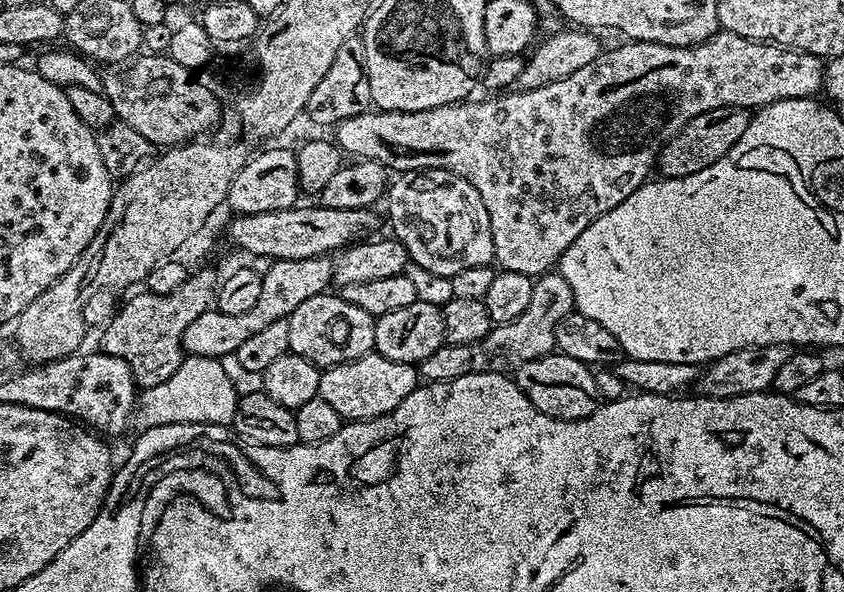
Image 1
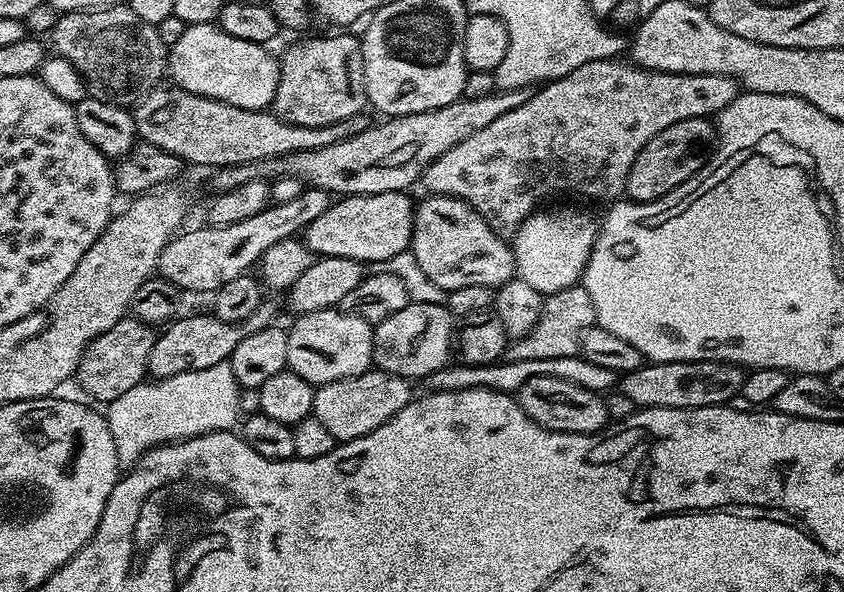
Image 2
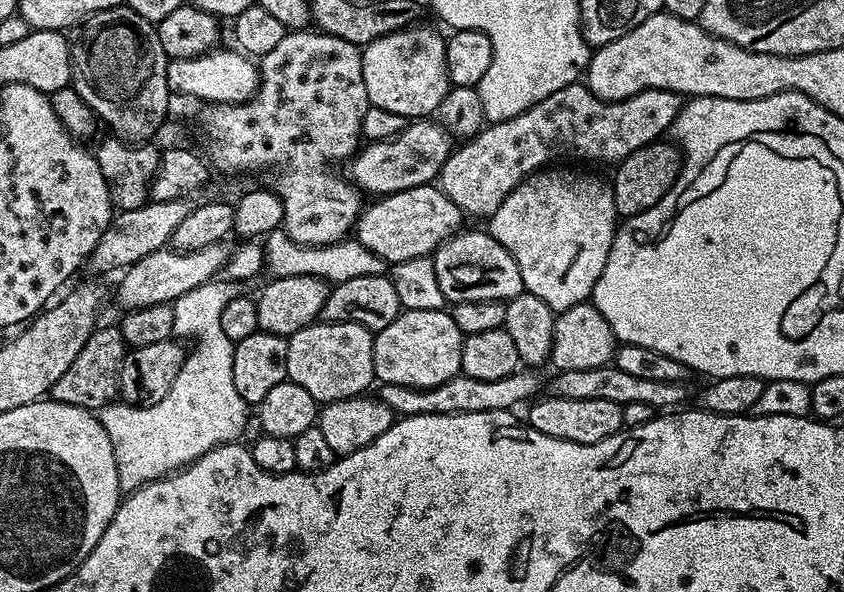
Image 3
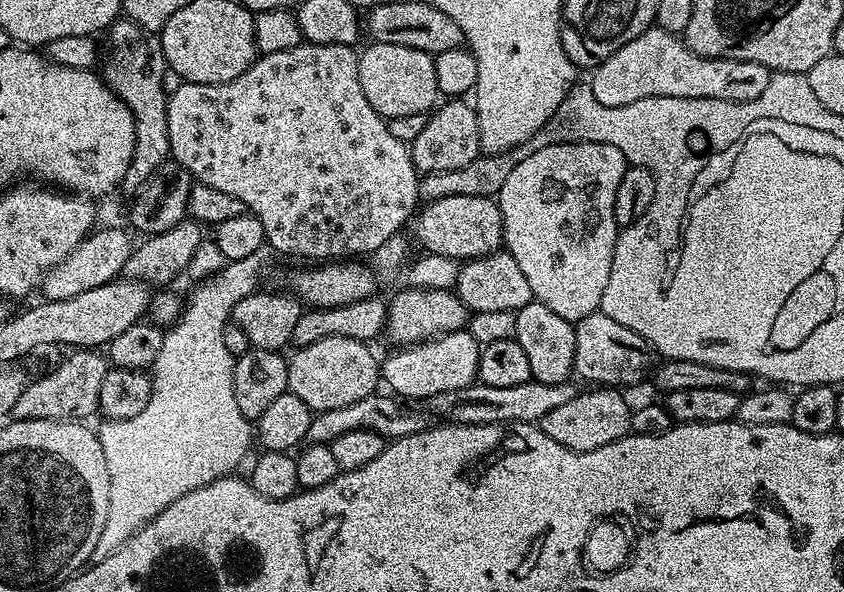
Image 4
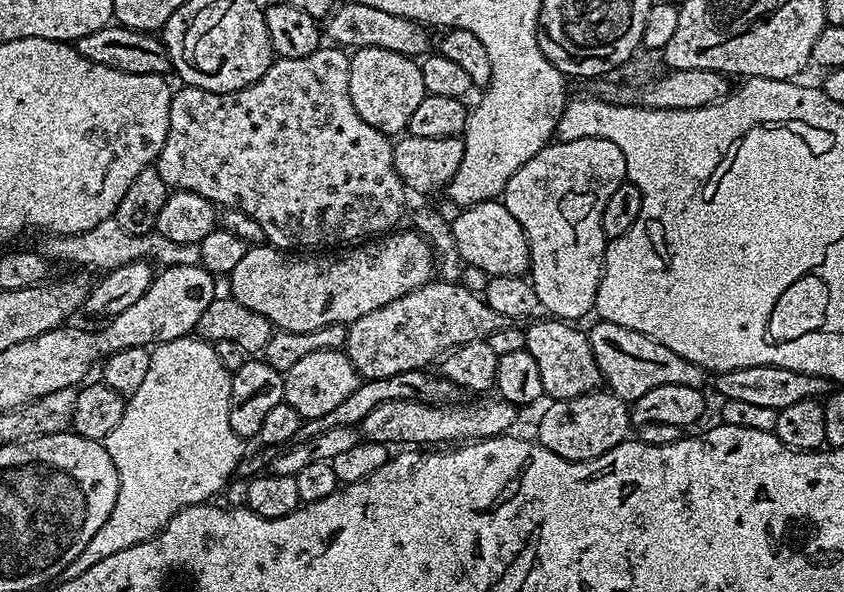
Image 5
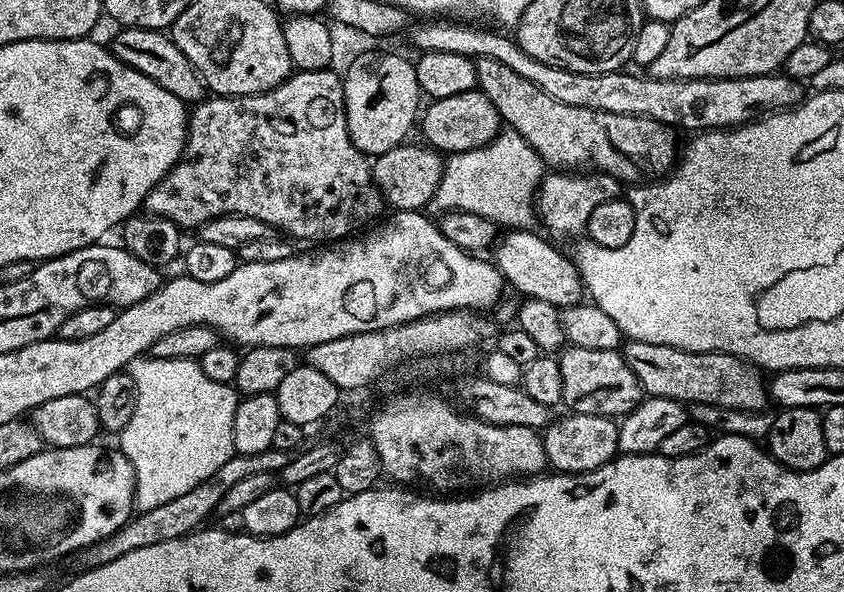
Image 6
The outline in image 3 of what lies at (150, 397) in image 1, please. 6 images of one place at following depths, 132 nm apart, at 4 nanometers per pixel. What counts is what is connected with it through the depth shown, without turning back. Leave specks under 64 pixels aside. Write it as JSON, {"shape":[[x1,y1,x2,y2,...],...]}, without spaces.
{"shape":[[217,278,210,282,202,282,202,286,194,286,187,294,182,294,172,304,174,310,174,333,181,341,193,340,196,345,184,357,182,370,178,370,178,378,174,378,174,386,170,386,170,394,162,398,154,406,141,408,134,404,113,402,99,409,98,415,106,434,110,434,110,442,114,446,114,458,118,466,118,482,125,493,136,491,143,484,152,480,160,480,170,476,182,468,193,464,199,456,205,456,220,444,233,443,241,435,246,425,250,406,234,390,234,342,222,334,222,310,234,298,241,295,242,288,235,280]]}

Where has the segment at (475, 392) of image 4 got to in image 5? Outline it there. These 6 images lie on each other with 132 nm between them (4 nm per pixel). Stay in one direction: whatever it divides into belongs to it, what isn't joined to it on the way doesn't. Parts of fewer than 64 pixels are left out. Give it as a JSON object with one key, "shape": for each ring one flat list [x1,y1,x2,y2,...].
{"shape":[[472,398,469,404,423,404,409,400,382,402,374,406,358,425,361,437,370,442,389,446,448,446,453,442,485,440,491,436,502,436,516,420,517,405,499,398]]}

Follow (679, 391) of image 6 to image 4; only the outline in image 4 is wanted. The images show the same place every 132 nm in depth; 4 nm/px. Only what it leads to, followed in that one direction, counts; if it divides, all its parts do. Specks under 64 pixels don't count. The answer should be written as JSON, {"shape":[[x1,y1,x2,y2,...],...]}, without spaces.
{"shape":[[599,310,586,315,574,324,574,366,573,373,584,380,589,380,592,386,624,386,620,384,636,384,640,379,647,377,654,368,654,349,646,338,642,338,634,330,614,322,606,313]]}

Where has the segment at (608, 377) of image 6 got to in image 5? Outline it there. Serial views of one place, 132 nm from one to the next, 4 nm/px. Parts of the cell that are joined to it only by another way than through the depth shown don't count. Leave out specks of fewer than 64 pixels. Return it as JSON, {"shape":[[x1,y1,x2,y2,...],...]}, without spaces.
{"shape":[[545,318,546,320,537,319,535,322,537,324,527,325,526,328,526,342,524,343,525,348,528,349,530,354,534,354,534,362,538,362,538,371,540,371,542,377,542,386,544,387,544,395,545,397,551,398,552,400,565,400,566,398,578,398,582,394,586,394,587,392,595,392,597,389,601,387,602,377,600,375,600,370,598,368,598,362,594,358,594,350,590,346,590,342,588,341,588,333,587,331,581,330,579,332,575,327,577,326,575,323,566,321,564,319,557,318]]}

